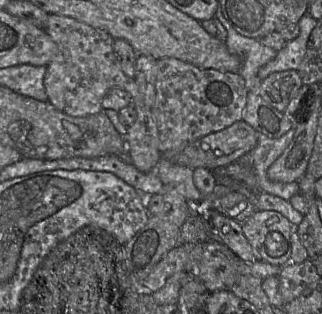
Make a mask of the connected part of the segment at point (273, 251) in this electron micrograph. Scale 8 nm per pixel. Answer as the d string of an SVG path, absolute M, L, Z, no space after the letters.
M256 210L242 228L257 260L279 267L290 262L292 223L281 213Z

